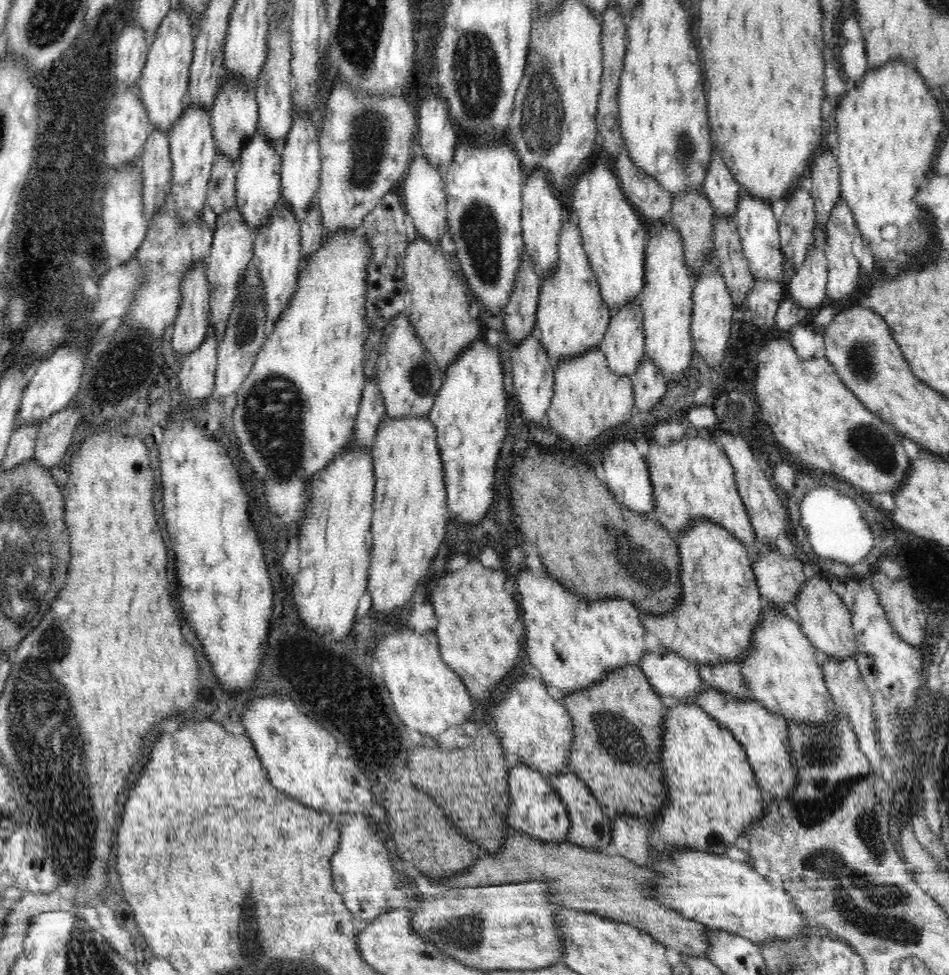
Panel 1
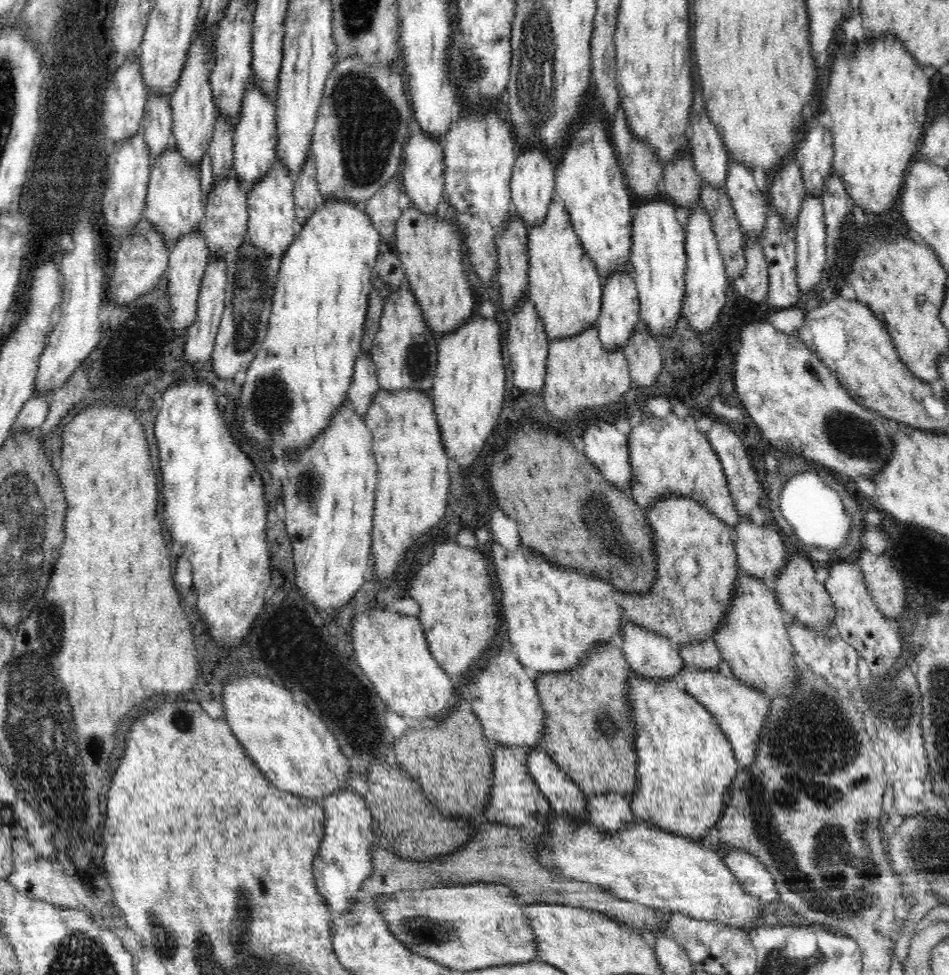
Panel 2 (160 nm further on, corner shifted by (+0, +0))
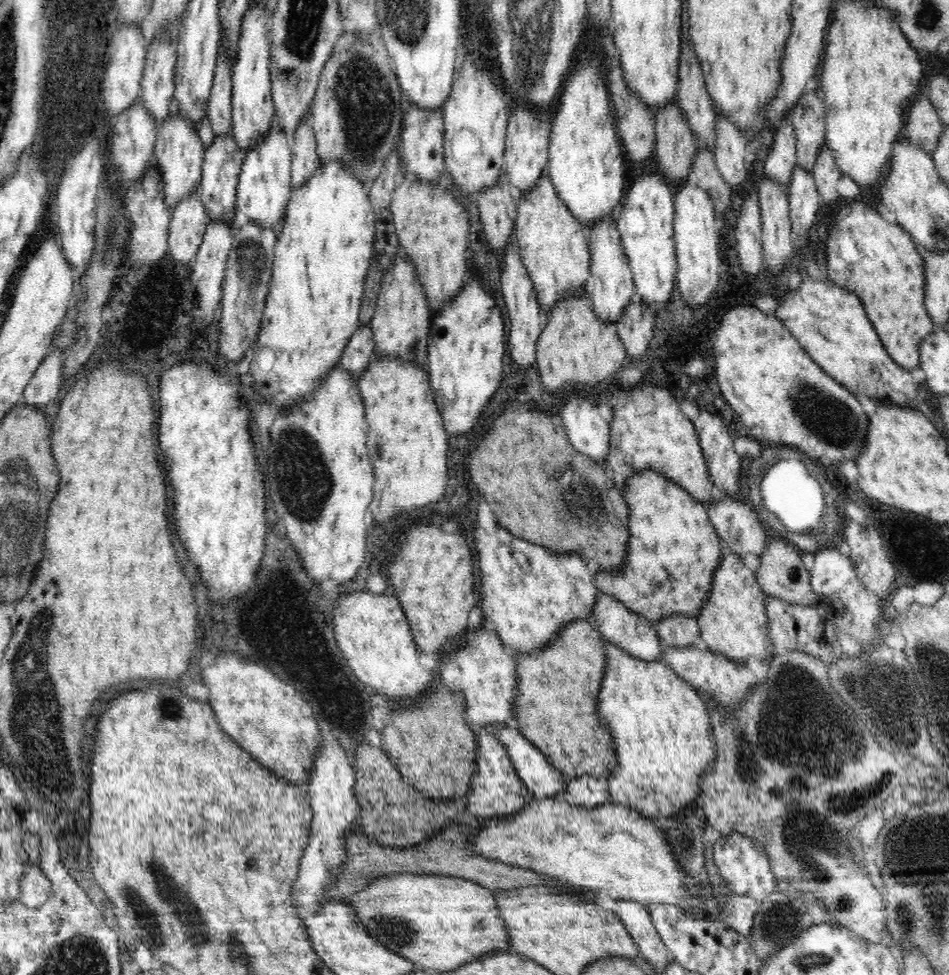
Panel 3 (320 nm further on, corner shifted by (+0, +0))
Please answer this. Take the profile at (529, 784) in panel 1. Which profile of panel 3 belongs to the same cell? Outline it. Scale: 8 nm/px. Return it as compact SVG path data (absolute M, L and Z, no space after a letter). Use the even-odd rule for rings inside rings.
M472 726L471 730L476 735L478 749L477 774L474 774L471 778L471 784L464 800L469 818L473 818L479 823L484 823L488 819L515 813L534 799L533 794L518 777L516 769L514 769L510 760L510 755L492 730L489 728L484 729L484 726Z

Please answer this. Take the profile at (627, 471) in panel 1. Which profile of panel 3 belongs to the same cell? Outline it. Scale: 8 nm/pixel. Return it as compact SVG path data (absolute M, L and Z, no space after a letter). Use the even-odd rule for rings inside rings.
M570 394L563 402L559 415L572 446L603 464L609 453L610 426L600 416L594 398Z

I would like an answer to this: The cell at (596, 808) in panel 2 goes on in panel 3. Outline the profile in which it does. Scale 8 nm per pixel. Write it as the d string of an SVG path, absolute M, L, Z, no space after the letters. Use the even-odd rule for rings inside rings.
M588 774L582 778L569 778L559 796L580 807L601 805L611 798L605 781Z

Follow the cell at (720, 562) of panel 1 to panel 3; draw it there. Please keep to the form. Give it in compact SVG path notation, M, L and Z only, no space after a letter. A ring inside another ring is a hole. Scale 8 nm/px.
M646 469L627 478L623 495L628 505L628 542L626 558L621 568L624 571L600 569L593 574L593 581L602 593L606 593L628 609L646 617L650 622L678 613L697 618L712 588L712 577L720 564L724 550L715 528L708 519L706 506L689 495L682 487L668 480L662 473Z

